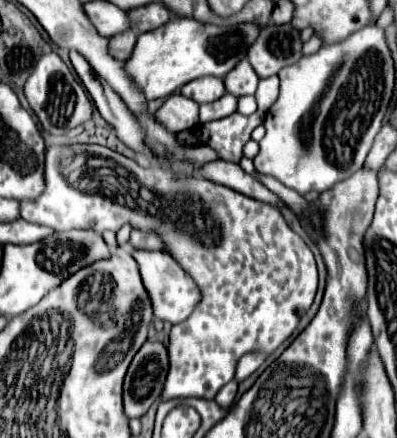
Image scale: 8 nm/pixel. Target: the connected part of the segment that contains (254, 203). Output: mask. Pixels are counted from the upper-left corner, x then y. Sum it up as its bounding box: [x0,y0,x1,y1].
[19,145,317,401]

